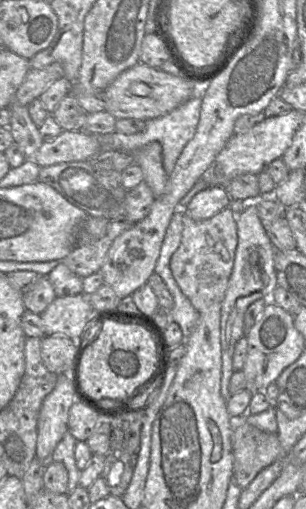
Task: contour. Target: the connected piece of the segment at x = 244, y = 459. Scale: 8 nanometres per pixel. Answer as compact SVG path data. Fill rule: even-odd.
M245 415L231 417L233 480L245 489L257 474L283 457L277 433L258 429L246 422Z

